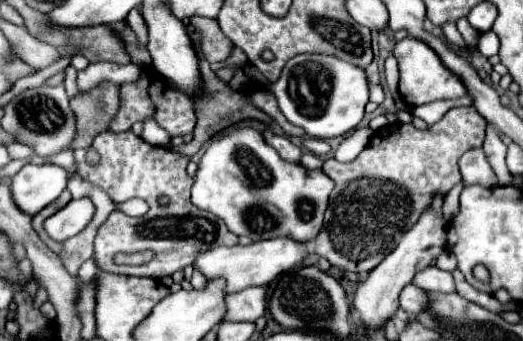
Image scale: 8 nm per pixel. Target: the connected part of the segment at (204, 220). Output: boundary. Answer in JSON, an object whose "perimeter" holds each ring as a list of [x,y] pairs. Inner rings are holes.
{"perimeter":[[[132,130],[128,132],[102,132],[94,138],[92,148],[100,154],[98,166],[88,166],[84,156],[86,150],[76,150],[76,166],[80,178],[86,178],[90,184],[100,186],[114,202],[124,202],[128,198],[142,198],[150,204],[150,210],[142,218],[130,218],[120,210],[114,210],[108,220],[98,228],[94,240],[94,262],[102,272],[128,274],[128,276],[148,276],[164,278],[172,276],[176,270],[190,266],[198,252],[216,248],[216,246],[234,246],[238,236],[232,234],[226,224],[214,214],[198,210],[190,202],[190,188],[194,178],[188,176],[186,166],[190,158],[178,154],[170,148],[152,146]],[[166,196],[168,204],[160,204],[158,198]],[[152,250],[154,258],[144,266],[118,266],[114,264],[114,254],[118,252],[140,252]]]}

